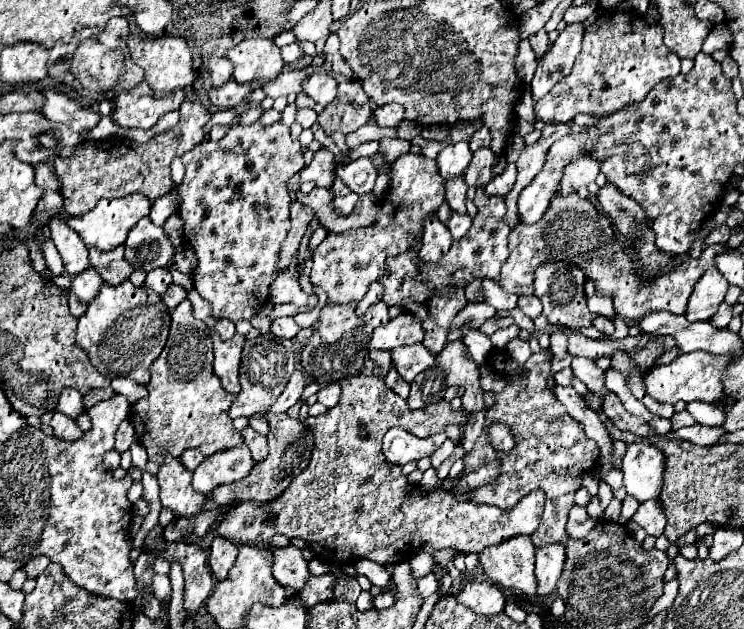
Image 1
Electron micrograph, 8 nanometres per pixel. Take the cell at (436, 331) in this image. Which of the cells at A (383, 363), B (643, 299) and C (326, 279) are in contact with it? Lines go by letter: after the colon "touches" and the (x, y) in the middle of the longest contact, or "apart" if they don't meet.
A: apart
B: touches (506, 257)
C: touches (391, 258)

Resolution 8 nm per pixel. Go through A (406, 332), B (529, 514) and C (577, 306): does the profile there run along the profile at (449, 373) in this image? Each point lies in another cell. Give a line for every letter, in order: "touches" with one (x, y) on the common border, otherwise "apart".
A: apart
B: touches (420, 407)
C: apart

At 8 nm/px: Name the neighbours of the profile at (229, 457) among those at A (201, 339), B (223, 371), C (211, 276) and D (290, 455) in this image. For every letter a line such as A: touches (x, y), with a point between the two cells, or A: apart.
A: touches (224, 450)
B: apart
C: apart
D: touches (232, 481)

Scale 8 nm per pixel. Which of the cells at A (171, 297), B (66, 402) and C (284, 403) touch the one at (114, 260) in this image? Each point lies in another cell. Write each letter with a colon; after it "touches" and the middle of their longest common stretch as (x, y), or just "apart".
A: apart
B: apart
C: apart

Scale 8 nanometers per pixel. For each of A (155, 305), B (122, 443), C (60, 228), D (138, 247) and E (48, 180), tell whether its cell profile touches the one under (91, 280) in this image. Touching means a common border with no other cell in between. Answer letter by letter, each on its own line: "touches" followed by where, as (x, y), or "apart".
A: touches (96, 293)
B: apart
C: touches (82, 271)
D: apart
E: apart

